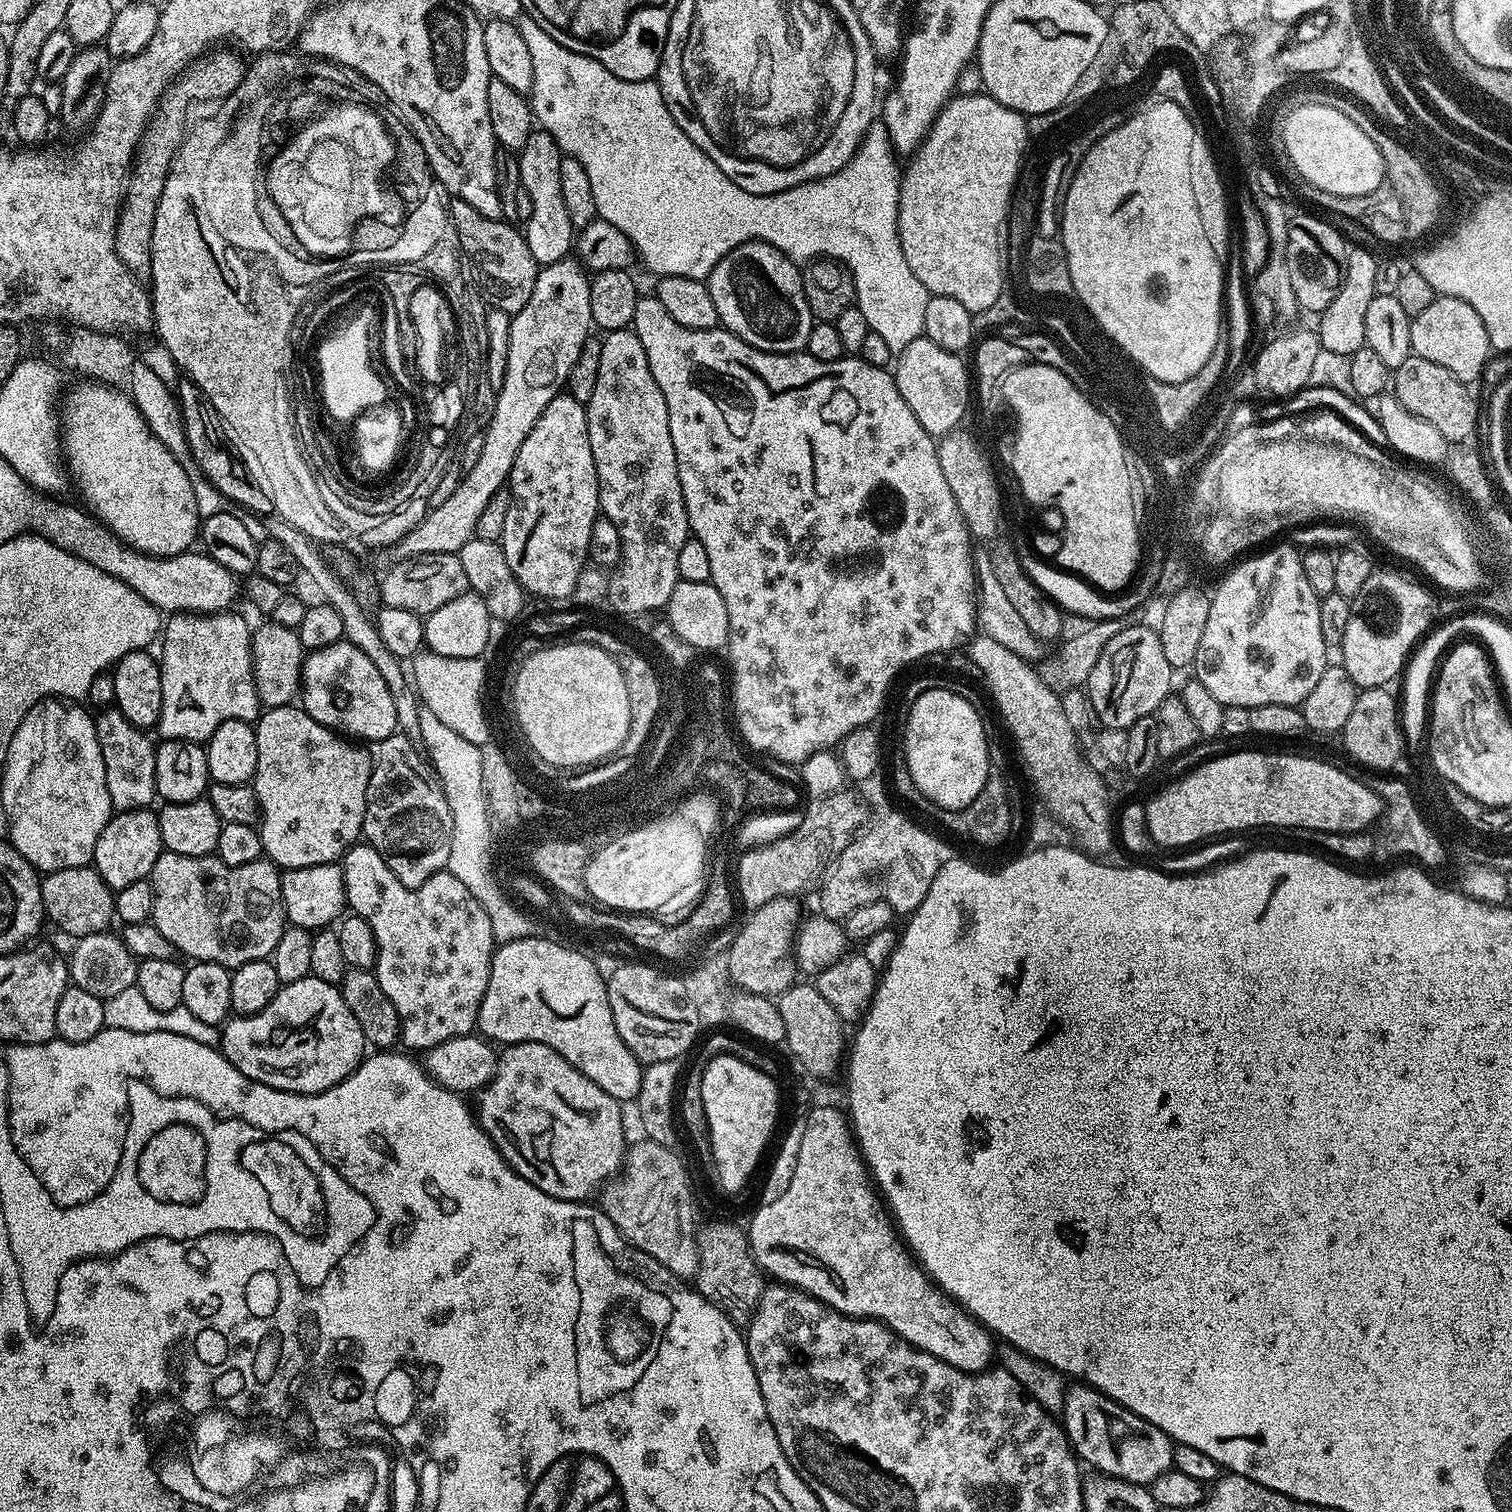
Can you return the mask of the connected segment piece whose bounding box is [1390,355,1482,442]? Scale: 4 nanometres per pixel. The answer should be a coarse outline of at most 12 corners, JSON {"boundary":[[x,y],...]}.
{"boundary":[[1410,355],[1394,369],[1396,399],[1449,442],[1482,408],[1465,381]]}

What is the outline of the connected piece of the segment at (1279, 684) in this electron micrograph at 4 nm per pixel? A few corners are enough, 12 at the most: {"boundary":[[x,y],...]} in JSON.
{"boundary":[[1300,552],[1211,593],[1195,679],[1225,706],[1303,705],[1330,649]]}

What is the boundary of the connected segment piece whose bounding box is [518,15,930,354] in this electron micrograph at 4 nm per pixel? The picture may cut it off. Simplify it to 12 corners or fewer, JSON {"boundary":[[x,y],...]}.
{"boundary":[[518,27],[535,123],[653,277],[731,248],[835,260],[893,354],[930,294],[883,123],[834,174],[755,196],[623,80]]}

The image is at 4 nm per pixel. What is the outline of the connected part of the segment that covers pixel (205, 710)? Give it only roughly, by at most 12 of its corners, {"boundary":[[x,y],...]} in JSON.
{"boundary":[[236,610],[169,615],[163,739],[259,720],[252,628]]}

